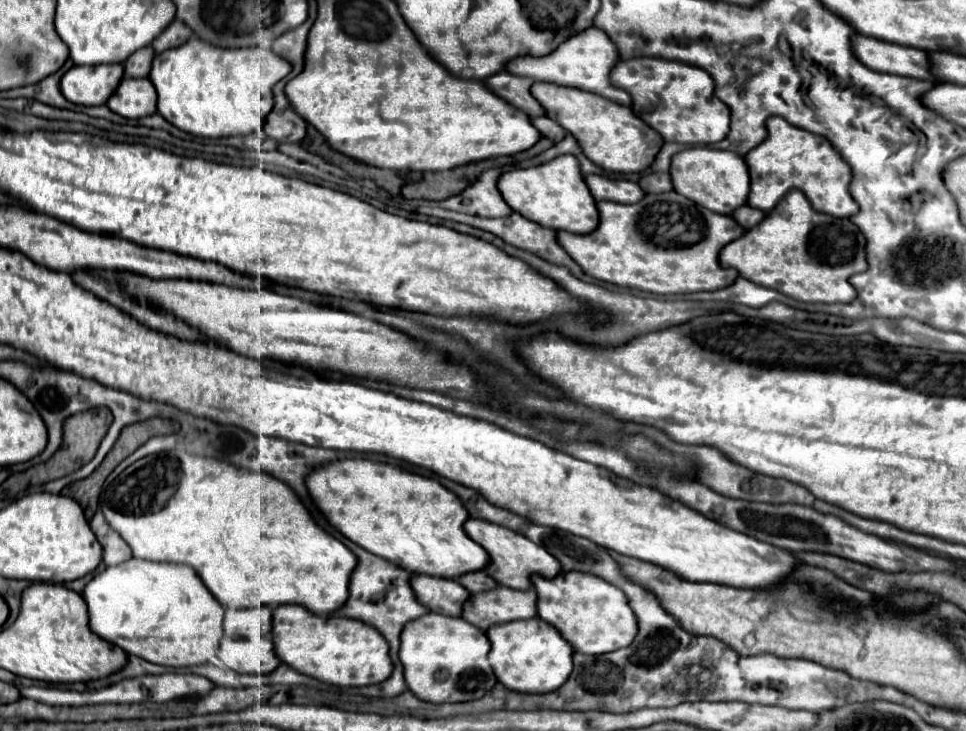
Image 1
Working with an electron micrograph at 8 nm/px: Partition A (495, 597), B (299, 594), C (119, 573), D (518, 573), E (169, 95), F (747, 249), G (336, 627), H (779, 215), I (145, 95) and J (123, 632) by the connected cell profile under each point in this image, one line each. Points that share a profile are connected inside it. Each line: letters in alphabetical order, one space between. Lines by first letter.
A
B
C J
D
E
F H
G
I

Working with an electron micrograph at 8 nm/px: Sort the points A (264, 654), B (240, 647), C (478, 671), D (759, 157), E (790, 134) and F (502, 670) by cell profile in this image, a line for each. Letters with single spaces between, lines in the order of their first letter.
A B
C
D E
F

